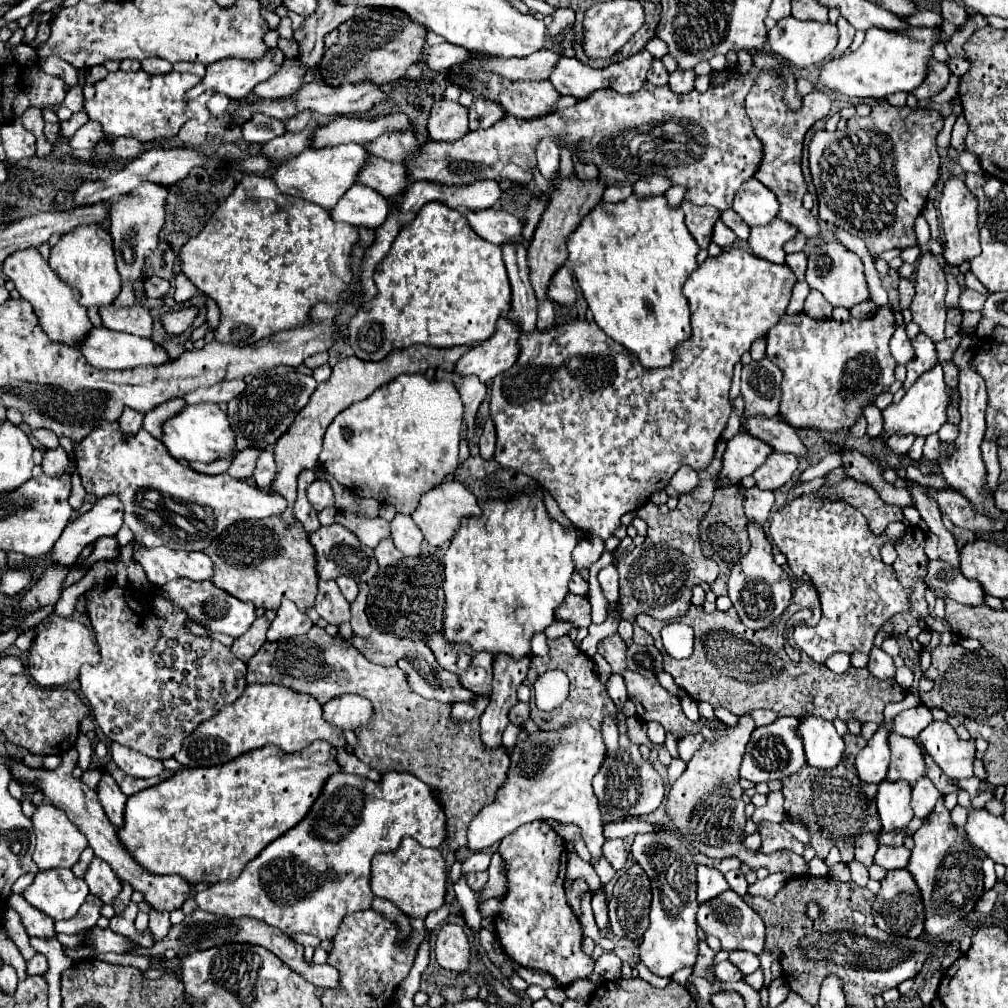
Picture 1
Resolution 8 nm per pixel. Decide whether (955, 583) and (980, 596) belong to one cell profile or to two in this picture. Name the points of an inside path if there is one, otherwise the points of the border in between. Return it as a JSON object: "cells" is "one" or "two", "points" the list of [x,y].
{"cells":"one","points":[[968,587]]}

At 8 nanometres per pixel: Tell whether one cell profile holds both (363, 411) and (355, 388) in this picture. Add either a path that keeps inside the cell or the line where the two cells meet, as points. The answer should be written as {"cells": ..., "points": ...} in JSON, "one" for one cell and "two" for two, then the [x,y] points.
{"cells":"two","points":[[323,448],[324,434],[328,426],[334,421],[334,418],[342,410],[365,400],[380,386],[392,382],[394,378],[402,374],[408,374]]}

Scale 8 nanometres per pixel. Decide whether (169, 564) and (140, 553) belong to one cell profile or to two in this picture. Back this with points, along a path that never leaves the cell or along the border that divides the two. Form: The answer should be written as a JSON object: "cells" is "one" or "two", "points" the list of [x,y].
{"cells":"one","points":[[155,555]]}

